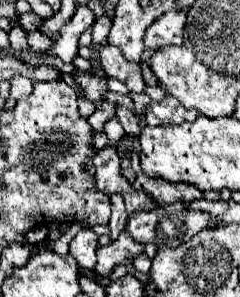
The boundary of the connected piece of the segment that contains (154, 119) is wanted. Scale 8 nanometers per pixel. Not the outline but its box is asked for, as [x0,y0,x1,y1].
[146,96,198,126]

